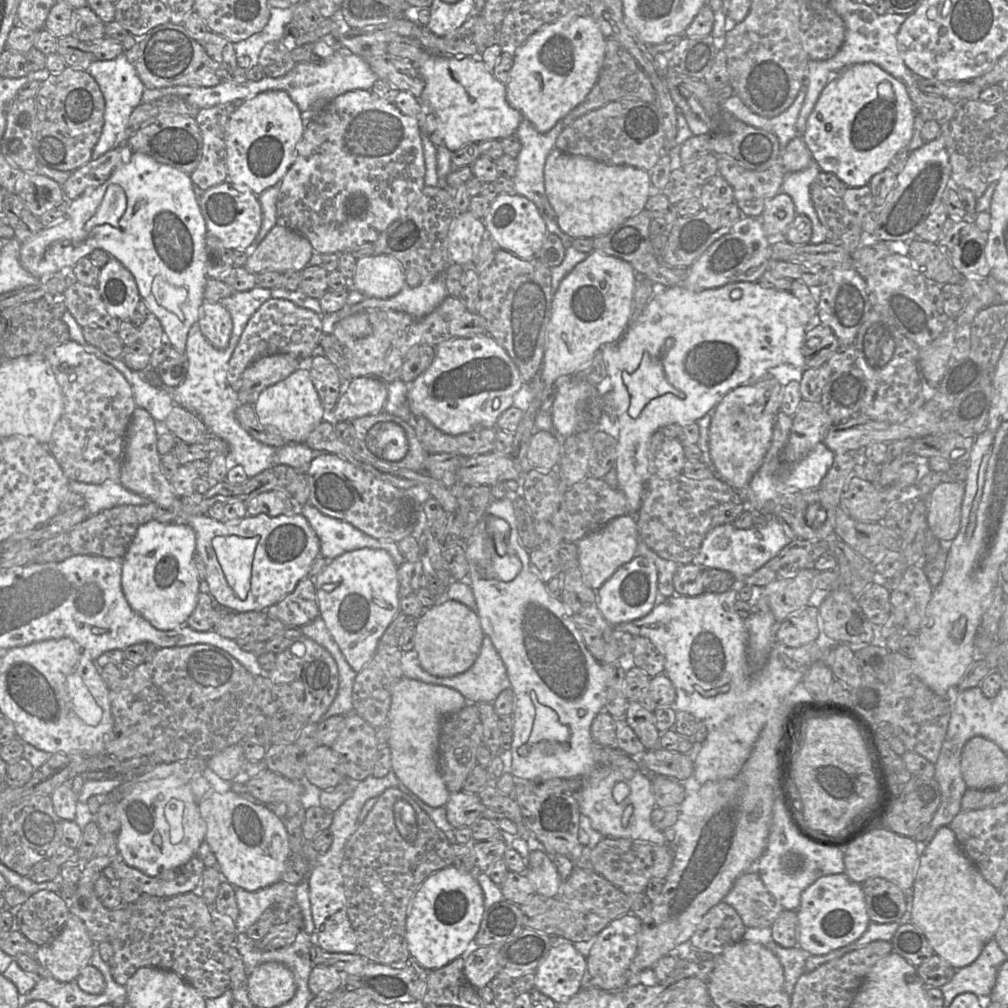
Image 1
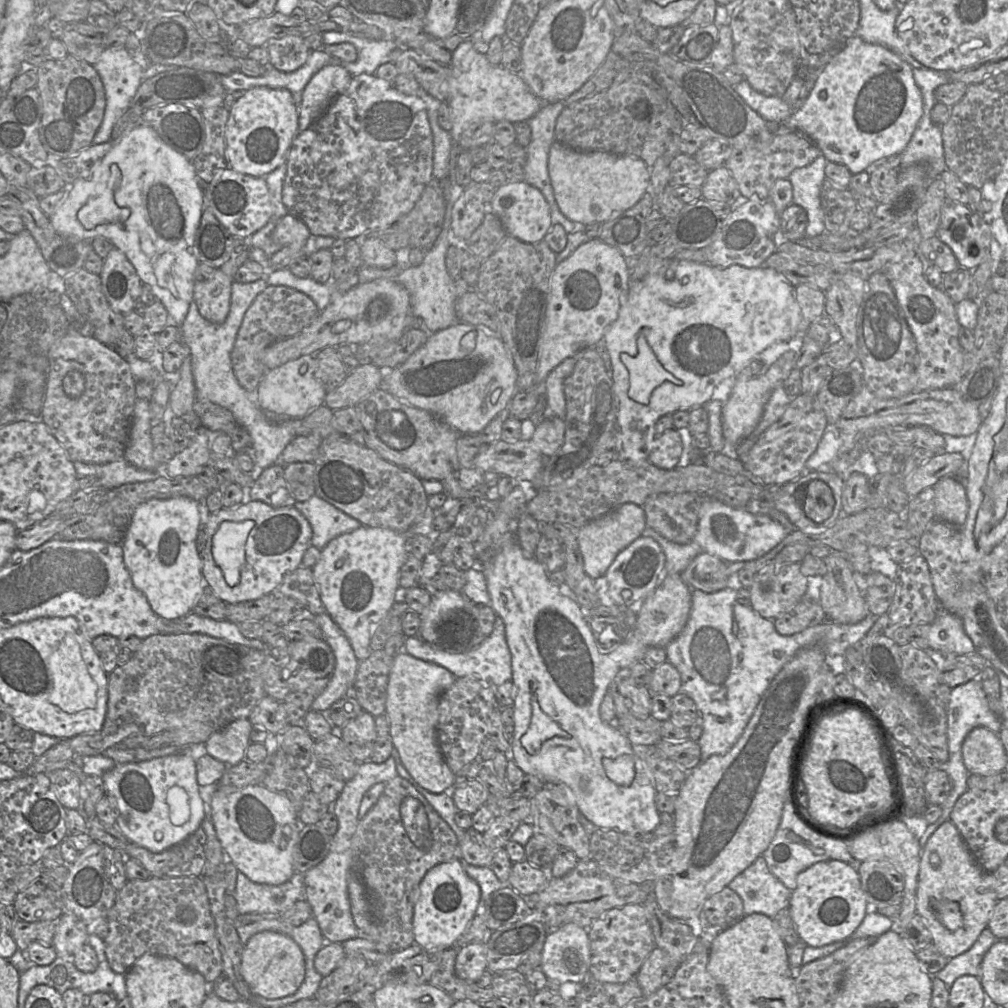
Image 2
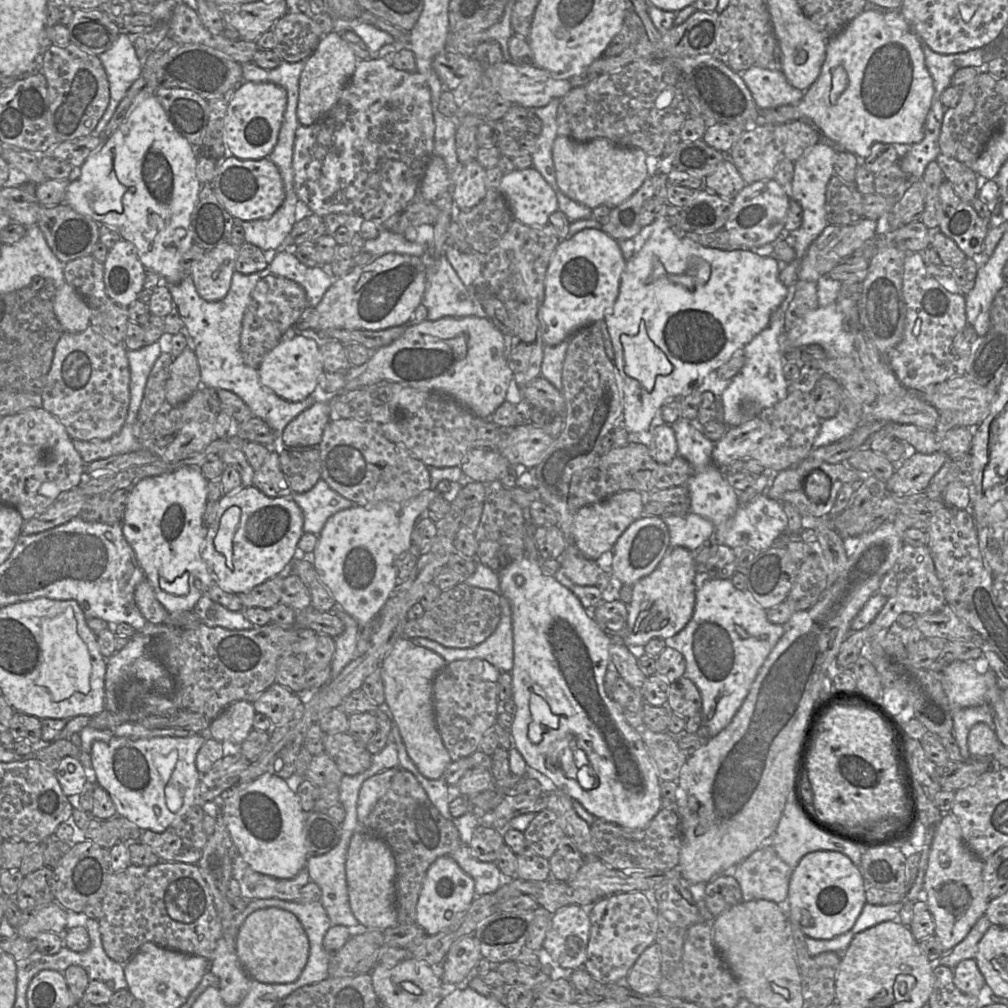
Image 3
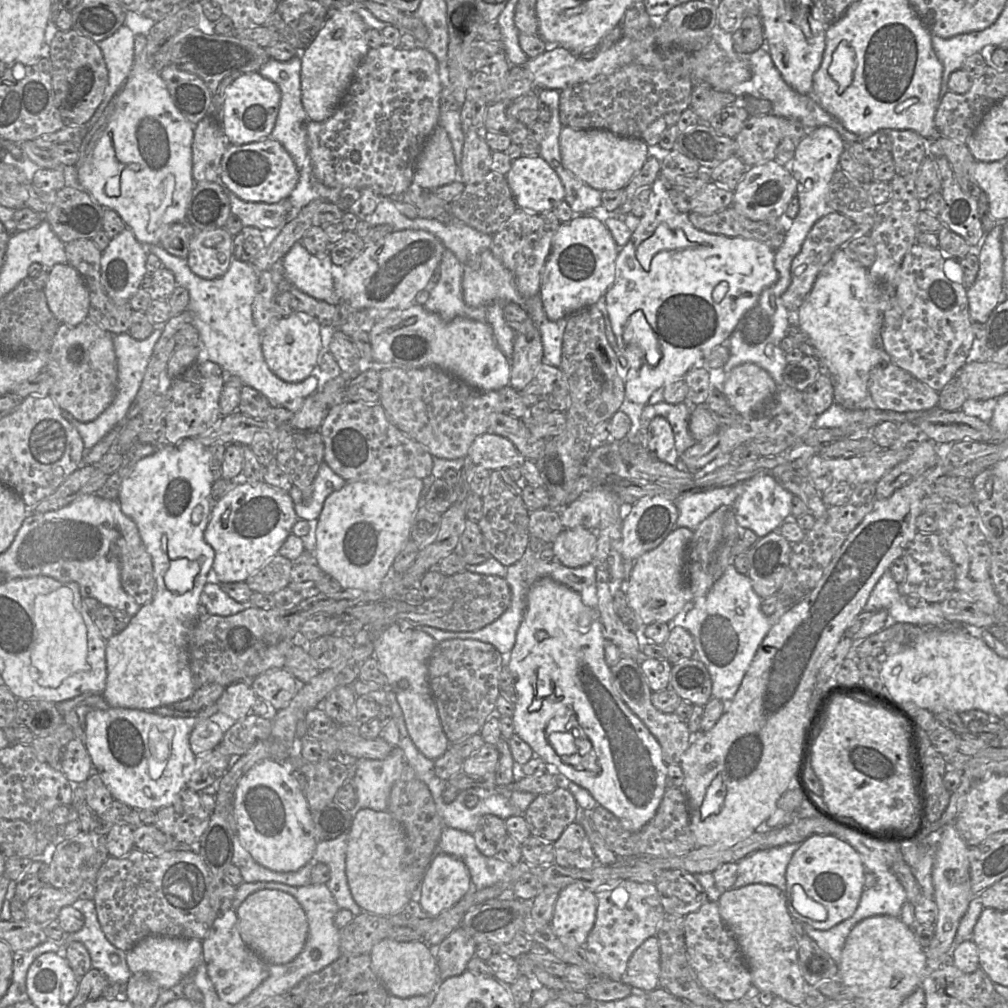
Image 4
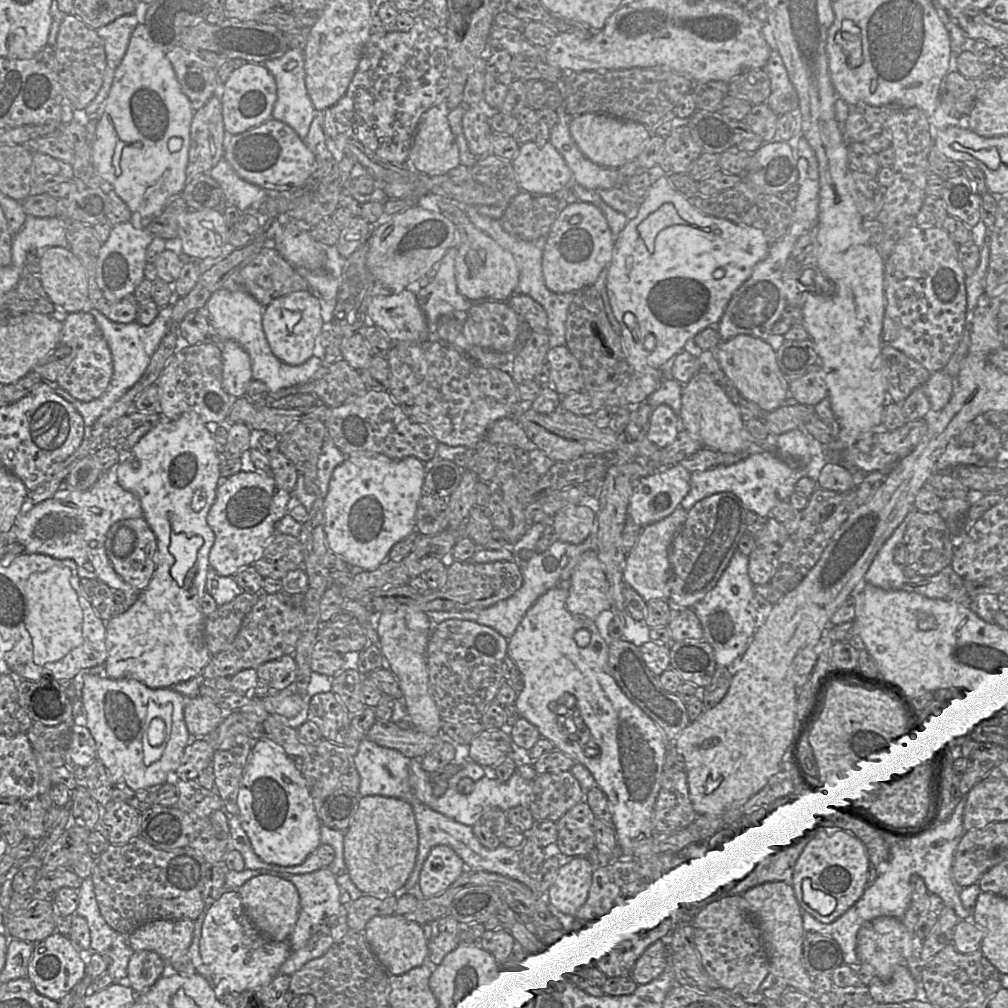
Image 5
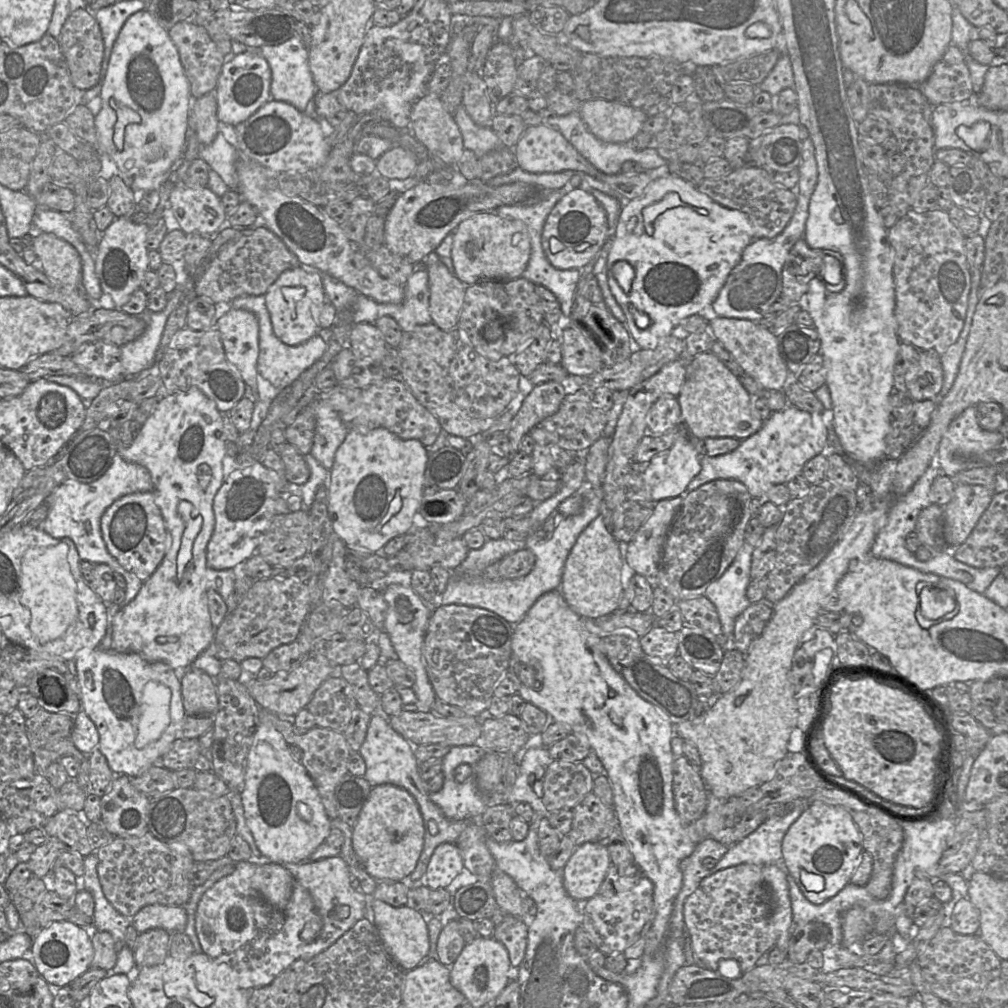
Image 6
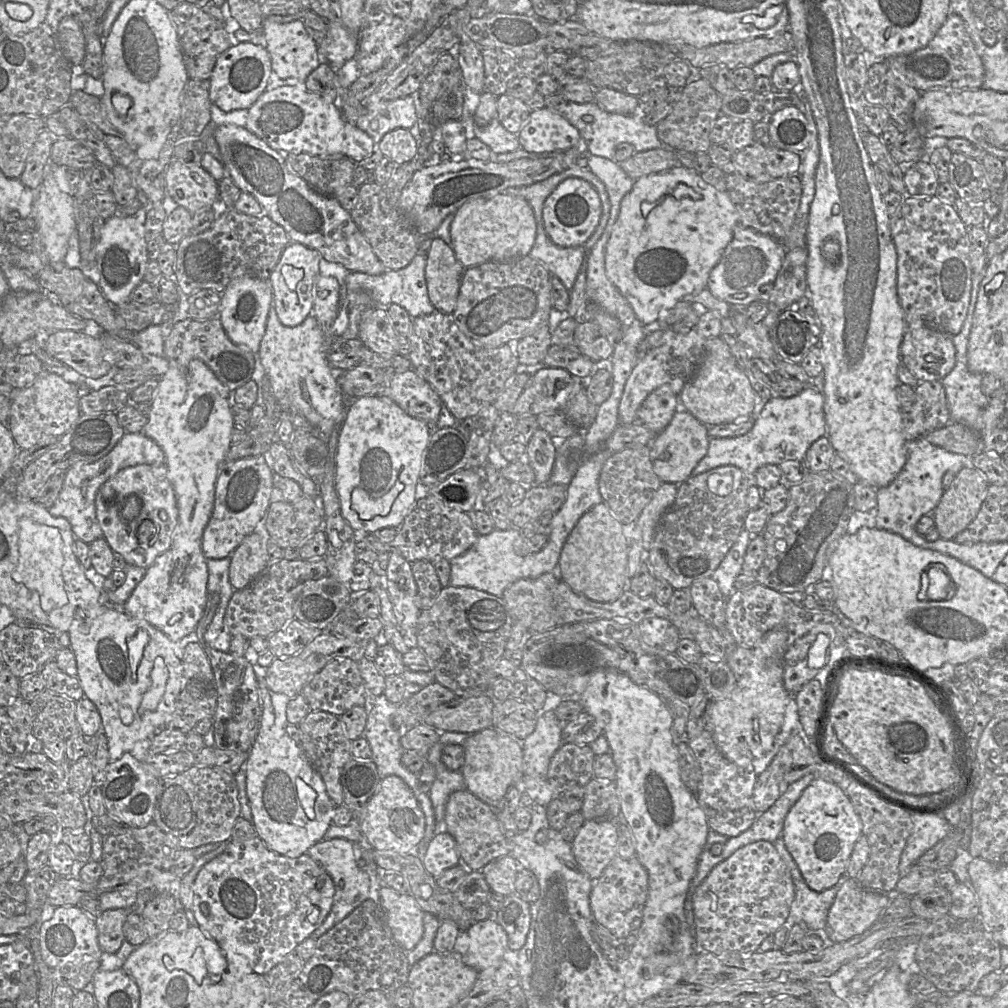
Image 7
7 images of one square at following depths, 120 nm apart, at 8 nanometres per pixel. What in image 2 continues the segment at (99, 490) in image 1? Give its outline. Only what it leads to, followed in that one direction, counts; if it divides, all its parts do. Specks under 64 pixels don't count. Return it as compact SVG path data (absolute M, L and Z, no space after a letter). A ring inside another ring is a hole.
M124 458L106 464L73 463L78 476L96 477L99 487L107 490L127 483L150 481L159 476L159 472L136 468Z

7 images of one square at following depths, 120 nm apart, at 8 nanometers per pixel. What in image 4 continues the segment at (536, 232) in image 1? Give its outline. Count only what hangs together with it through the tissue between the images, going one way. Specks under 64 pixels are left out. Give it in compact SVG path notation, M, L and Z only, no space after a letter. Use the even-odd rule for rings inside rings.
M540 155L515 159L506 179L517 207L527 212L553 210L565 198L561 179Z

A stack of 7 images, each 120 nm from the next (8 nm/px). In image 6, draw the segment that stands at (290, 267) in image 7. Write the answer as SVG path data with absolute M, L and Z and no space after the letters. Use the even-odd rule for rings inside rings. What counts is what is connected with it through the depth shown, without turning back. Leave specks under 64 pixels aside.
M303 266L286 270L270 286L265 298L274 334L284 344L302 344L319 332L319 317L326 302L320 271Z

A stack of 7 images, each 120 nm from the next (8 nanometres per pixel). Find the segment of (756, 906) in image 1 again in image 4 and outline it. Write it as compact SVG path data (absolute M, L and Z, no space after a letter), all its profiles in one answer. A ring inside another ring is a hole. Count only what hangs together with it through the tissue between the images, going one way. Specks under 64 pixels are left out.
M800 843L756 851L738 862L733 888L749 884L769 884L786 891L786 870Z

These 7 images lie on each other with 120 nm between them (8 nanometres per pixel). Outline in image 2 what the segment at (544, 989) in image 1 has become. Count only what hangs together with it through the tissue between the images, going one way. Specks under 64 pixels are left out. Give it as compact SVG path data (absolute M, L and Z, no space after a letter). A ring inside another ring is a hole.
M567 923L548 933L541 956L540 968L549 981L547 988L558 991L565 982L583 983L590 967L588 930Z

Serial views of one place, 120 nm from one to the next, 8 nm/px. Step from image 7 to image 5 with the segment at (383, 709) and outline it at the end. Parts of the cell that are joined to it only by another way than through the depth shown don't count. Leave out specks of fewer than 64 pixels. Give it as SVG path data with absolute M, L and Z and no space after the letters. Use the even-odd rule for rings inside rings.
M365 737L353 758L353 764L360 775L360 797L380 795L403 800L407 799L407 797L412 797L415 801L416 795L410 784L410 760L401 752L379 746Z

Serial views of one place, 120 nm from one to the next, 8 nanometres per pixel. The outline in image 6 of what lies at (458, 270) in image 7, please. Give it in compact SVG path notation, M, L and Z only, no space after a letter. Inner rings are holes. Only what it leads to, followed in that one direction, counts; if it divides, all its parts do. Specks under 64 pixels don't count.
M438 259L427 268L429 311L433 323L441 330L457 328L466 285Z

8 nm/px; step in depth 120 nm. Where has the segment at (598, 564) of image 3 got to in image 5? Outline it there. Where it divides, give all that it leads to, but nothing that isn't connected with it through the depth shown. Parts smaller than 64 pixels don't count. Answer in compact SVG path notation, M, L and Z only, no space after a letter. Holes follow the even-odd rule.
M572 504L558 511L553 520L555 539L570 544L581 544L590 535L595 513L587 505Z

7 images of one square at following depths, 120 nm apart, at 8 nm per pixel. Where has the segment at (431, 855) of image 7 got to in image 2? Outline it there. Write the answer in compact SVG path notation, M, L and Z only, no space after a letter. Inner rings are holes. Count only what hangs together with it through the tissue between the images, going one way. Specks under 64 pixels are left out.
M462 860L440 863L424 876L414 905L412 926L414 943L430 952L444 951L463 934L473 917L480 910L481 889L468 876Z

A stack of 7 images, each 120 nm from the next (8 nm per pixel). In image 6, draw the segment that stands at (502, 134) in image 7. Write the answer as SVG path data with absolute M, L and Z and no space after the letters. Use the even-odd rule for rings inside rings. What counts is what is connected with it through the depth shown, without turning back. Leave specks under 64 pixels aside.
M462 105L458 107L453 118L461 132L464 148L474 152L479 159L484 154L502 147L492 127L476 125Z

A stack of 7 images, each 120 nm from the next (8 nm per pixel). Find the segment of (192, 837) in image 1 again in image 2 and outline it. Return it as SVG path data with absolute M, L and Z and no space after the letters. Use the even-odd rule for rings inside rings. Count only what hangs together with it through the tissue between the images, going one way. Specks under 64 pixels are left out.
M187 754L116 764L104 773L102 780L106 796L117 809L116 825L130 843L153 853L160 853L186 840L202 827L209 815L210 794L199 786L196 760Z

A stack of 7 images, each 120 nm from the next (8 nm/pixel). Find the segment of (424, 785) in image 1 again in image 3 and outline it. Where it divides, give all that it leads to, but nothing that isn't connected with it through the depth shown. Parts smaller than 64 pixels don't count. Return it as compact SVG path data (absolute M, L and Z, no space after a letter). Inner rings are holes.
M406 637L399 638L389 654L381 662L381 677L385 689L385 703L389 707L392 719L397 724L406 750L419 772L428 779L443 778L443 774L452 759L444 746L437 730L433 707L433 681L436 674L447 662L437 653L413 643Z

